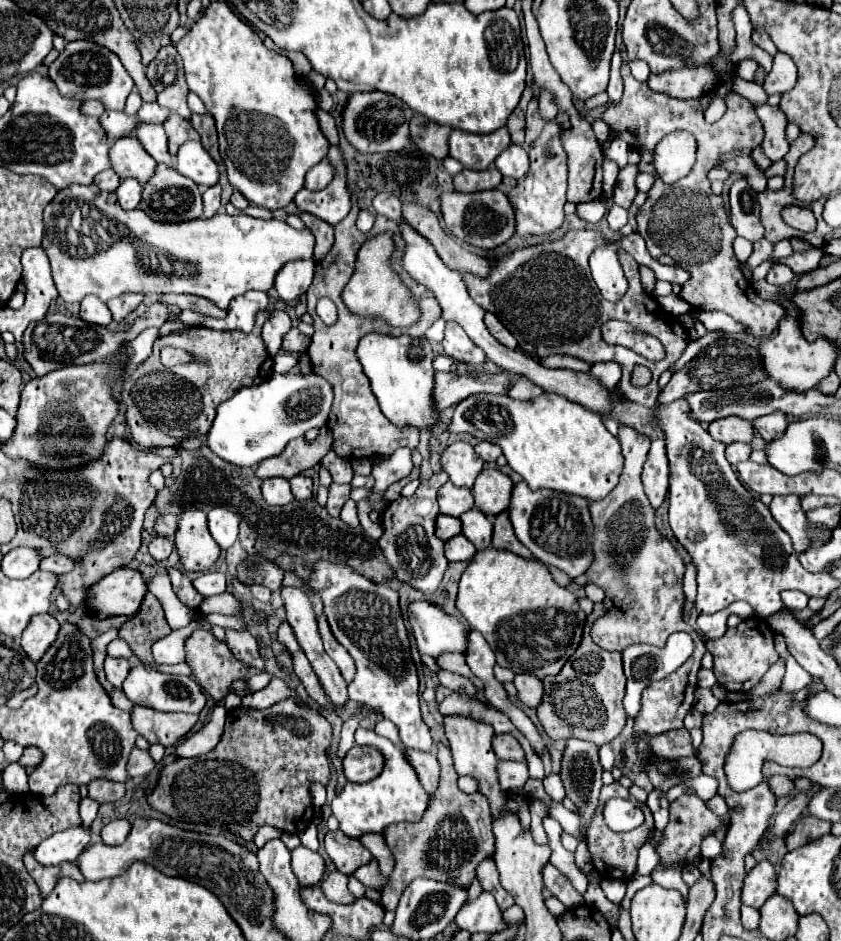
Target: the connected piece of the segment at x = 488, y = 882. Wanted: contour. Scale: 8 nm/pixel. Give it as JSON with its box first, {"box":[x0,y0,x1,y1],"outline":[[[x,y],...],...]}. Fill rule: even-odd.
{"box":[477,857,515,909],"outline":[[[487,857],[487,859],[483,859],[483,861],[479,863],[479,867],[477,867],[477,877],[479,877],[479,881],[481,881],[481,887],[483,887],[485,891],[489,891],[489,893],[497,899],[499,909],[507,909],[507,907],[511,907],[511,905],[515,903],[513,897],[501,887],[501,883],[499,883],[499,873],[497,873],[495,861],[493,861],[491,857]]]}

